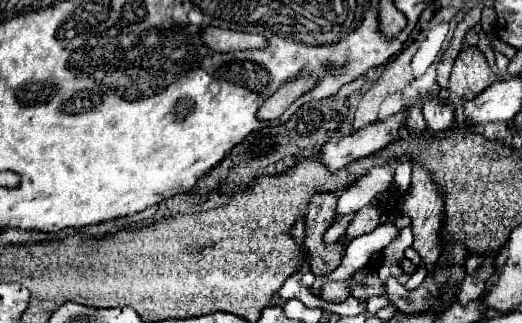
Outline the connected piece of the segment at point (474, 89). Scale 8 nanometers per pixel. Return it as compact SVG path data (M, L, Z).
M464 47L452 67L448 91L452 101L458 99L472 99L490 87L496 81L494 71L490 69L486 57L480 53L478 47Z

